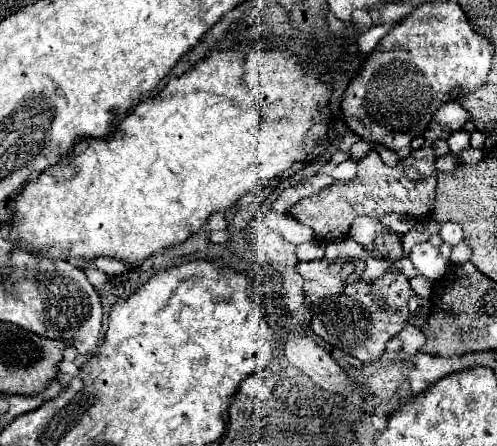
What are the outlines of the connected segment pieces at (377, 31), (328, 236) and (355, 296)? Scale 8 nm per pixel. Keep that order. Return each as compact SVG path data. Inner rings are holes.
M380 24L380 26L372 26L368 32L360 32L358 40L362 40L362 50L370 52L374 50L374 46L378 44L378 40L392 28L392 24Z
M372 150L362 160L358 160L358 176L352 182L334 182L322 188L318 194L300 200L292 210L290 216L298 222L310 226L316 232L318 240L336 240L344 238L352 226L356 216L370 216L380 218L384 214L404 214L416 220L424 220L434 210L434 190L436 190L436 170L434 162L420 162L420 180L410 182L410 178L400 168L386 166L380 156Z
M350 256L300 262L298 270L306 278L304 296L310 300L312 316L316 316L314 334L330 346L344 350L360 362L374 362L384 354L386 342L404 328L406 316L410 314L406 300L412 296L404 274L392 272L364 280L362 272L366 270L366 260Z

